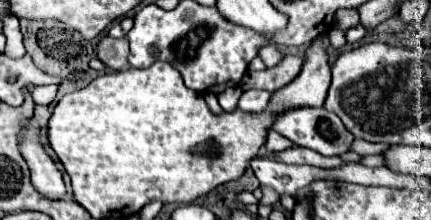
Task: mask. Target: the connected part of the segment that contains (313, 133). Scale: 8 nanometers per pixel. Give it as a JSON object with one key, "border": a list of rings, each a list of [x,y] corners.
{"border":[[[304,107],[304,109],[292,109],[286,113],[280,113],[276,117],[274,131],[284,135],[286,139],[290,139],[294,145],[312,149],[312,151],[326,155],[326,157],[340,157],[340,155],[348,153],[352,149],[352,143],[354,143],[354,135],[350,135],[350,131],[346,131],[346,127],[338,119],[338,115],[334,115],[322,107],[320,109]]]}

